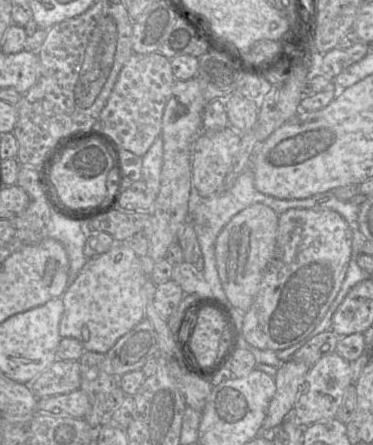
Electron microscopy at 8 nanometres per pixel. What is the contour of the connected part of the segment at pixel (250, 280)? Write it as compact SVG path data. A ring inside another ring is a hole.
M256 203L237 213L219 233L215 258L222 288L233 307L245 314L259 290L264 271L276 248L279 215Z

